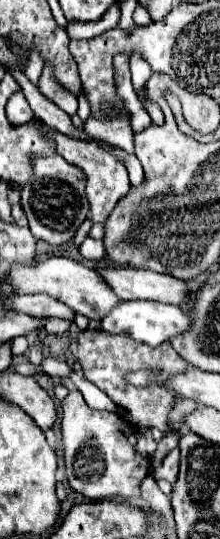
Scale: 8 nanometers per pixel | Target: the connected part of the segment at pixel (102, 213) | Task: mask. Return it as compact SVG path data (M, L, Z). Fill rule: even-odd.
M42 125L42 133L46 133L46 137L50 137L54 141L56 153L60 157L64 157L66 161L70 161L72 165L78 165L86 177L86 197L90 201L90 213L88 217L92 219L92 223L104 223L110 215L110 211L114 209L114 205L118 203L118 199L122 195L126 195L126 191L130 189L130 181L128 181L128 171L122 163L118 163L114 159L114 155L108 149L102 149L96 143L84 143L84 141L74 141L62 133L58 133L56 129Z

